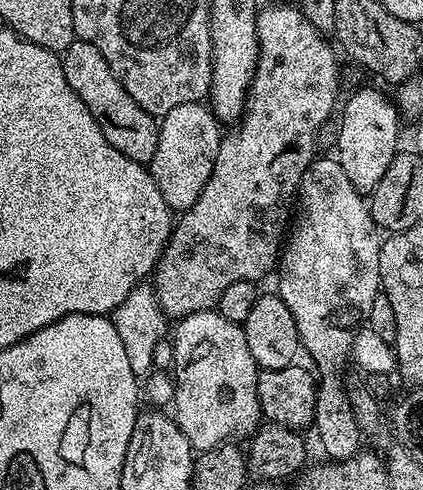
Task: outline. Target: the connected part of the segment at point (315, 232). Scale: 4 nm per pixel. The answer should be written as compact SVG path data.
M316 157L306 168L299 183L297 193L297 218L292 221L290 234L280 255L277 273L279 272L279 288L277 294L282 298L294 321L297 322L299 341L302 349L313 358L318 374L315 412L312 420L313 430L317 432L319 442L328 457L342 459L349 453L349 438L362 437L349 404L349 394L343 388L340 376L340 362L354 349L355 336L366 323L373 300L379 295L381 278L379 256L382 245L381 234L375 220L371 216L370 207L364 195L356 190L345 175L336 157Z

